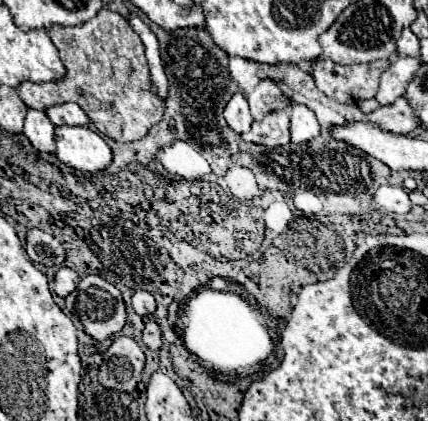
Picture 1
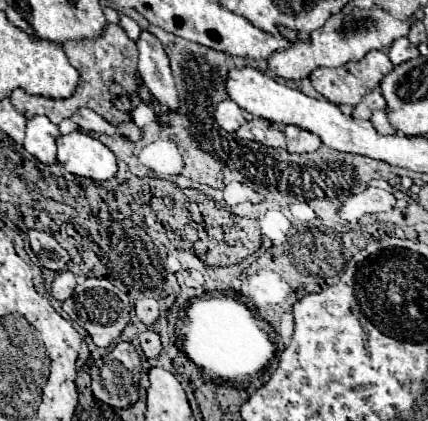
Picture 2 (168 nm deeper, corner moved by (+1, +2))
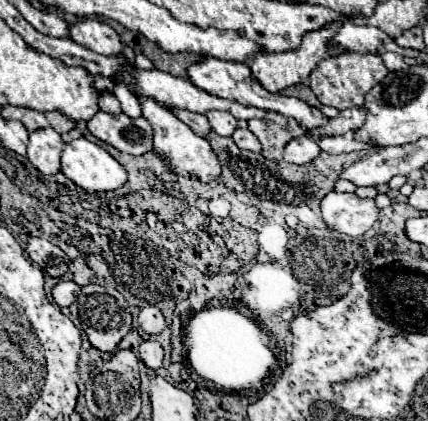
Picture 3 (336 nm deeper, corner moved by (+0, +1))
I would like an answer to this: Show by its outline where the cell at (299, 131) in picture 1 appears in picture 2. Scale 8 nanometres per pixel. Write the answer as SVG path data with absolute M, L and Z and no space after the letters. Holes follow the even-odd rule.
M284 126L282 130L284 130L284 136L286 136L286 150L290 154L314 152L322 144L316 134L310 134L308 130L302 130L298 126Z

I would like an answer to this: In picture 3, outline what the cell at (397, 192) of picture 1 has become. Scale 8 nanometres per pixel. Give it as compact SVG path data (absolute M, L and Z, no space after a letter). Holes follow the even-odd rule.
M329 193L321 201L323 221L351 237L363 235L377 221L375 199L361 199L355 193Z

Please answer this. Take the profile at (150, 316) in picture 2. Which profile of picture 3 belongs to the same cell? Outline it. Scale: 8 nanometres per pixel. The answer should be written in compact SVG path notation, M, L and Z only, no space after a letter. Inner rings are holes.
M147 305L139 311L139 325L143 331L147 331L149 335L155 335L159 331L165 329L165 317L159 311L159 307L155 305Z

